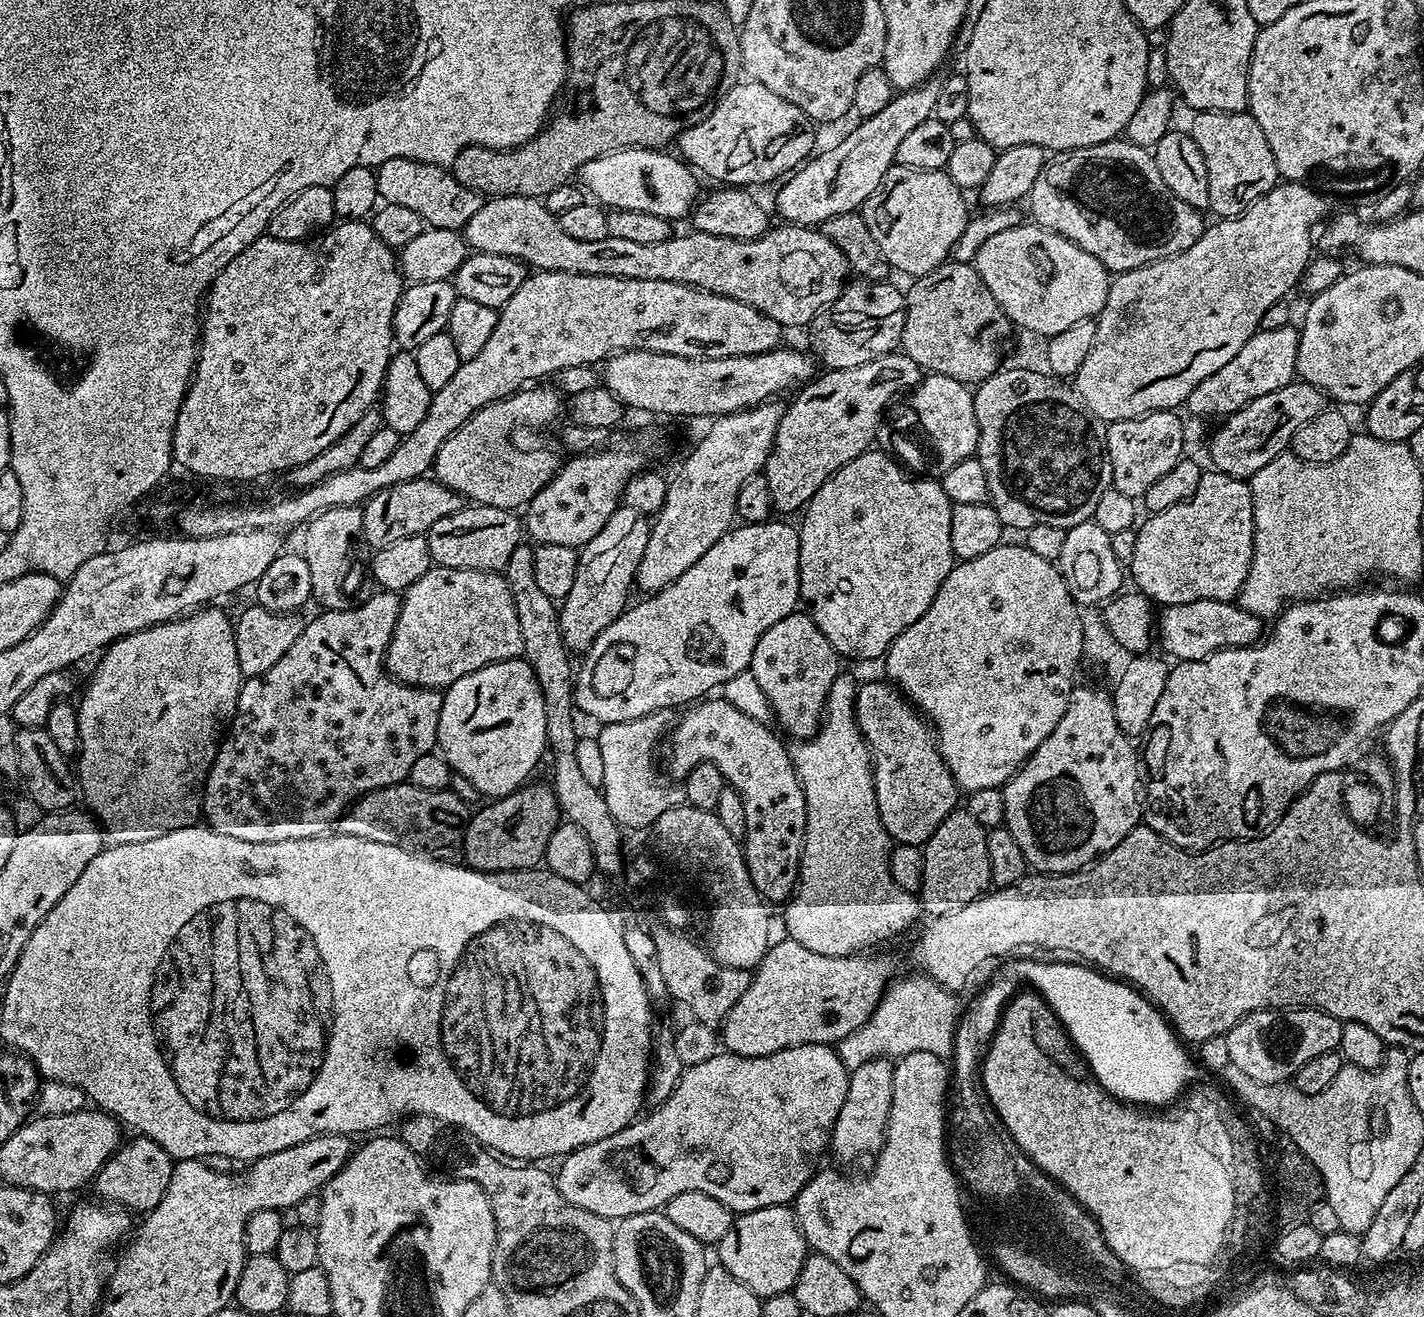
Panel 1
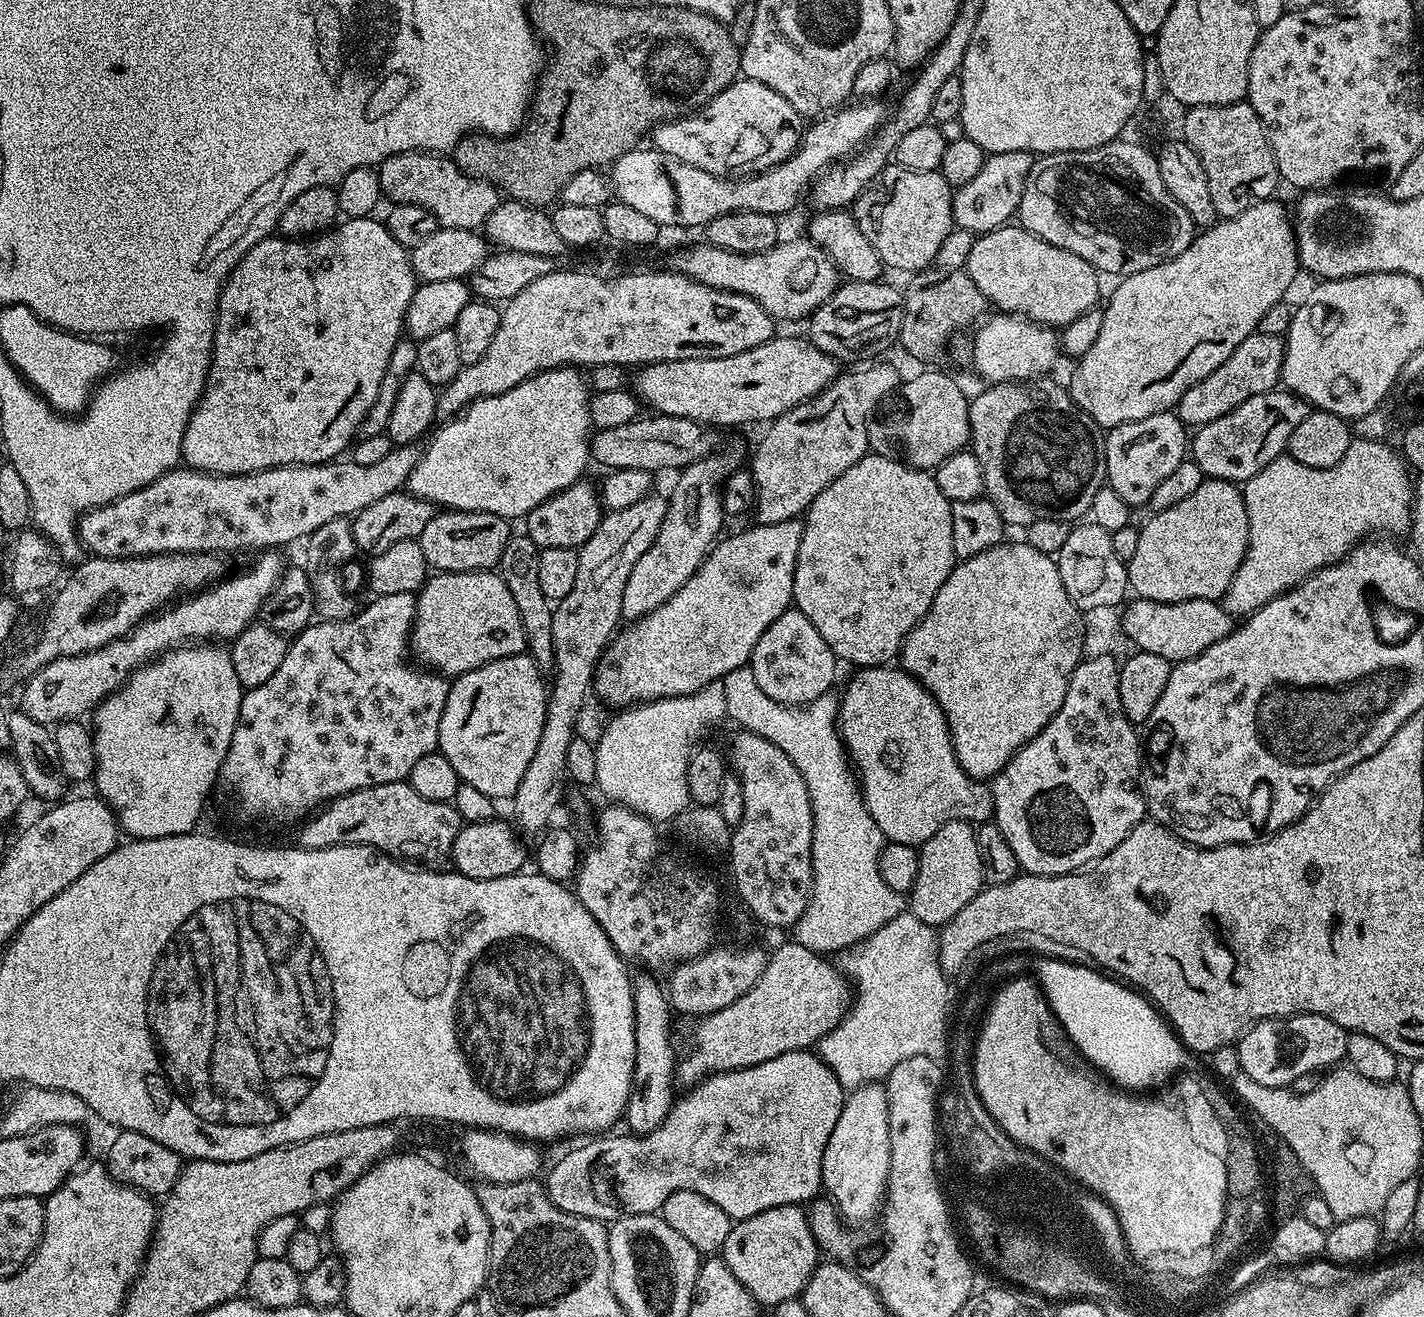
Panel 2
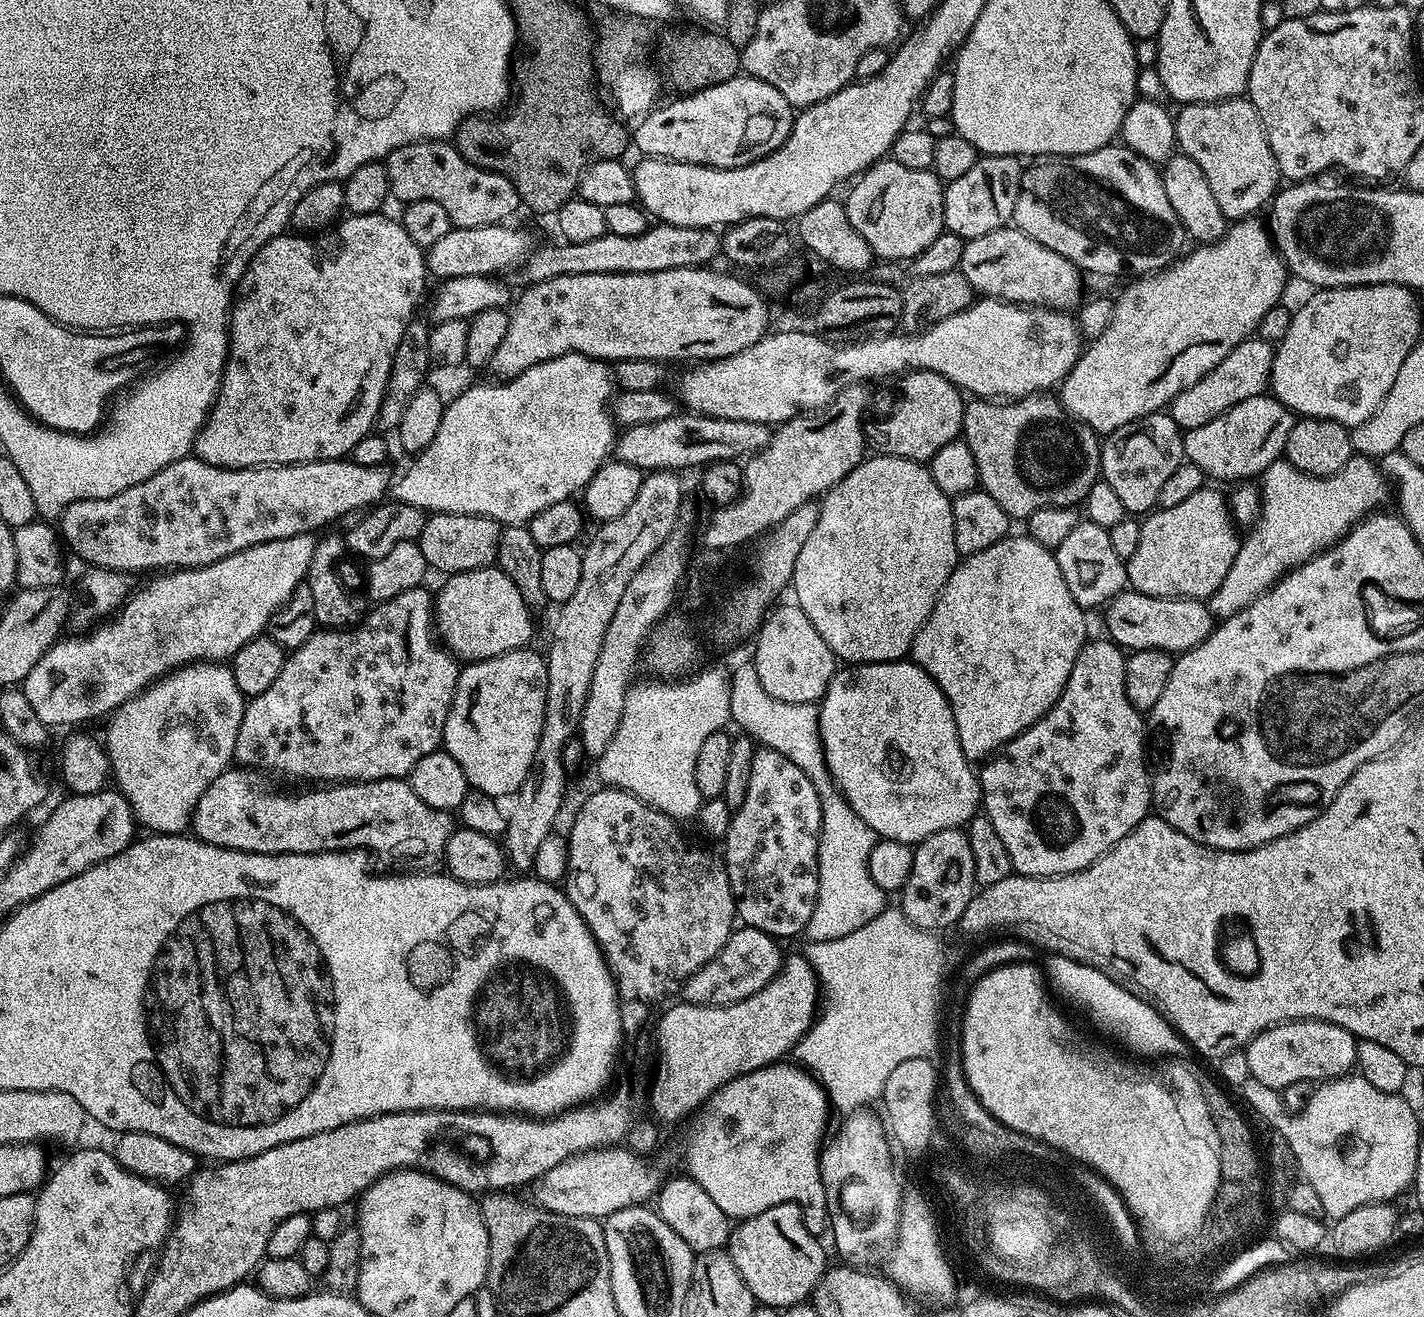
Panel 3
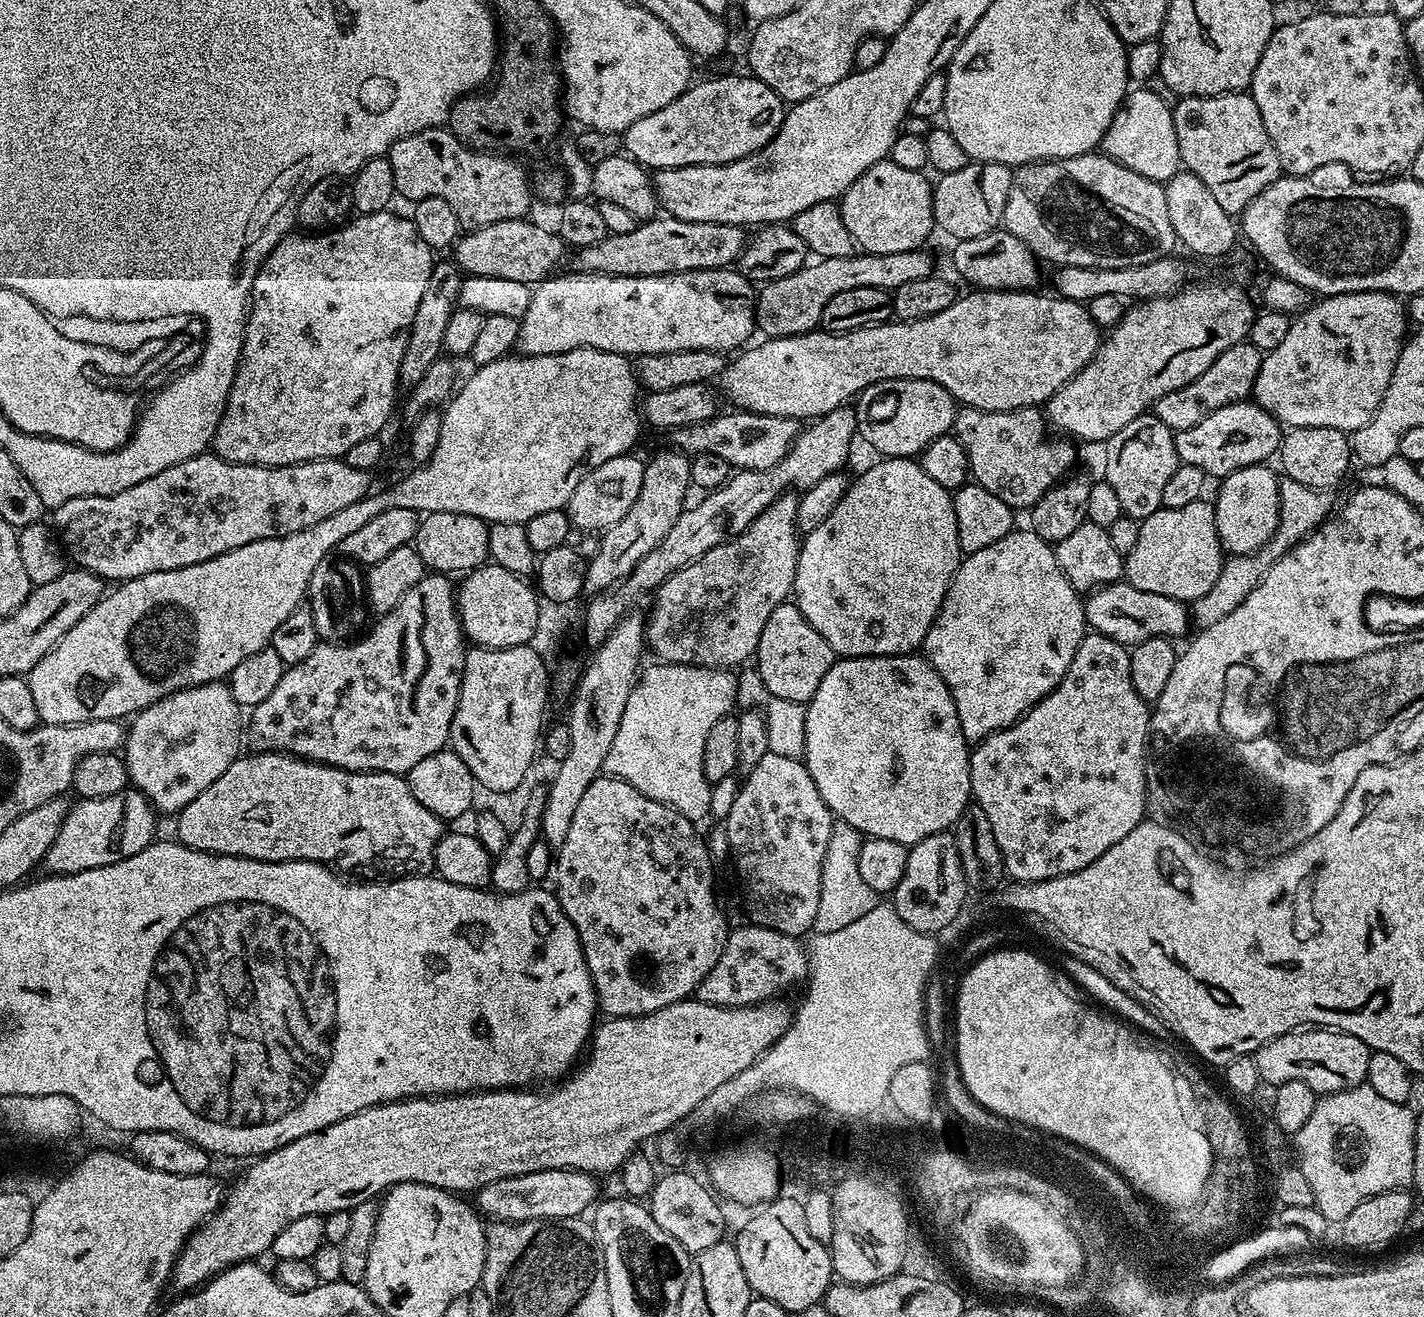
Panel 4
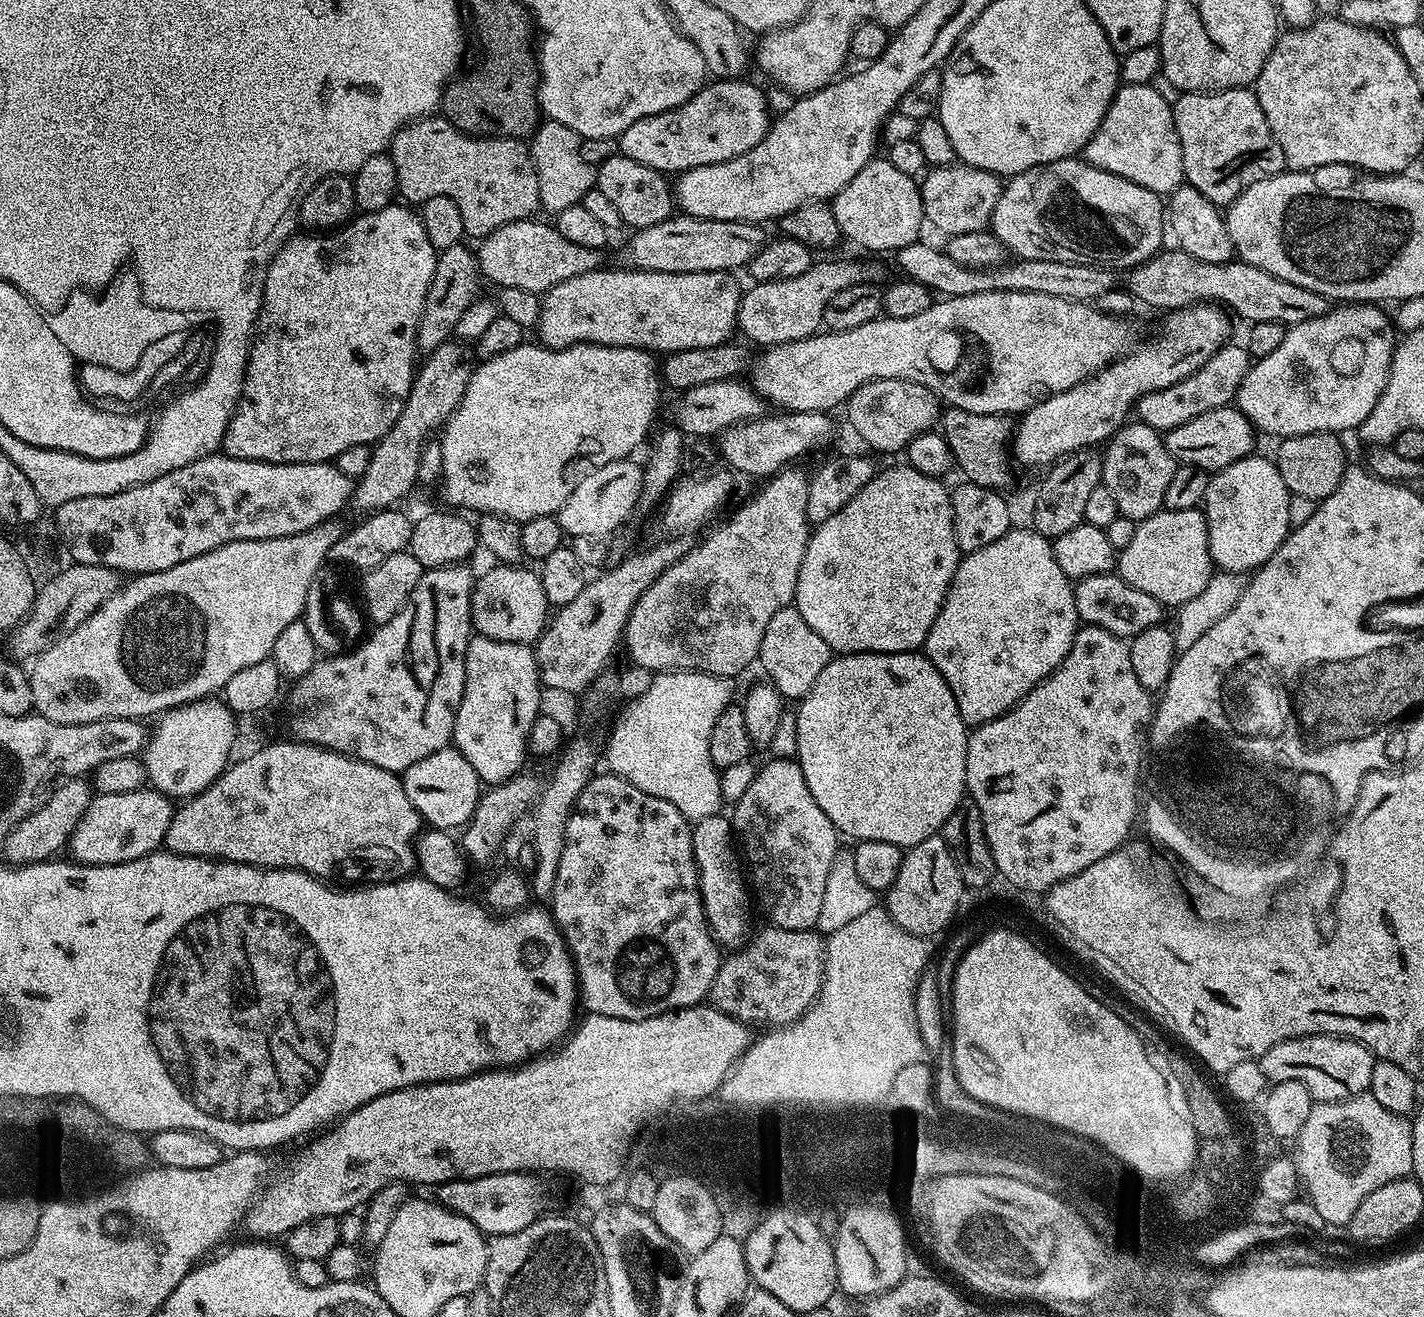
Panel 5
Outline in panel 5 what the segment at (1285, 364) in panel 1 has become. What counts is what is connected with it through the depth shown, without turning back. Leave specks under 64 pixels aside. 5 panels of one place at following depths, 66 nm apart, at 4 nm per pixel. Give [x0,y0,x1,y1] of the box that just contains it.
[1134,342,1249,434]

